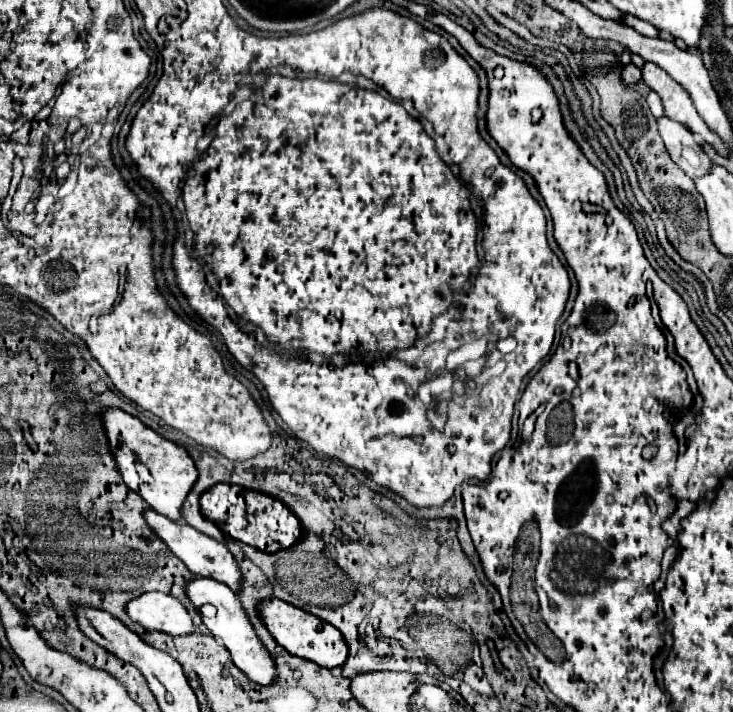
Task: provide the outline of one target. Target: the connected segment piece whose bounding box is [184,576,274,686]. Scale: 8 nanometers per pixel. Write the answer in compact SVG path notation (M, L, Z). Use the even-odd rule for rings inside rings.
M196 576L192 580L186 582L184 586L186 590L186 596L190 598L190 602L194 604L194 608L198 610L200 604L212 604L216 606L218 614L214 618L202 618L202 624L214 634L214 638L218 642L222 642L230 654L232 654L232 660L234 664L250 678L254 680L256 684L262 684L262 686L268 686L274 682L274 662L270 658L270 652L266 652L266 648L262 646L262 642L258 640L256 632L252 630L250 622L248 622L248 616L244 616L244 610L240 606L240 600L238 596L222 582L218 580L210 580L210 578L204 578L204 576Z

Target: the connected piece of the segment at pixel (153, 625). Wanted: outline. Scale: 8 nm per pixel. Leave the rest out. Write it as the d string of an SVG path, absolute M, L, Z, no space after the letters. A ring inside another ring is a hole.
M144 592L126 604L126 614L146 630L158 630L172 636L196 632L186 608L164 592Z

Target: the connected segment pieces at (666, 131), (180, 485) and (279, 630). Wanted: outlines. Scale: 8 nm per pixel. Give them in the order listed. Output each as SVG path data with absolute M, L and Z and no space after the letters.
M668 116L658 118L658 132L666 144L666 150L670 154L670 158L690 176L700 176L702 172L706 172L706 168L710 168L710 158L706 156L706 152L702 150L702 146L696 144L692 132L680 124L670 120Z
M104 408L100 420L110 446L110 454L114 456L118 474L122 476L124 484L140 494L158 514L170 520L180 520L182 500L186 498L186 492L190 492L198 474L190 454L182 446L162 438L152 428L144 426L138 418L120 408Z
M266 598L258 602L258 616L264 622L264 626L268 628L268 632L274 636L274 640L288 650L294 656L300 656L304 660L312 660L318 666L326 666L326 668L334 668L334 666L342 666L342 662L348 656L348 648L346 642L342 638L342 634L328 622L316 618L310 612L304 612L288 602L282 602L278 598Z

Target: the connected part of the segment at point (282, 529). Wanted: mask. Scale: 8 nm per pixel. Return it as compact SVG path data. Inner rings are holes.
M214 484L200 496L200 508L202 516L214 522L224 534L230 534L230 538L264 552L278 552L288 548L302 532L298 518L278 498L266 496L258 490L246 490L242 486Z

